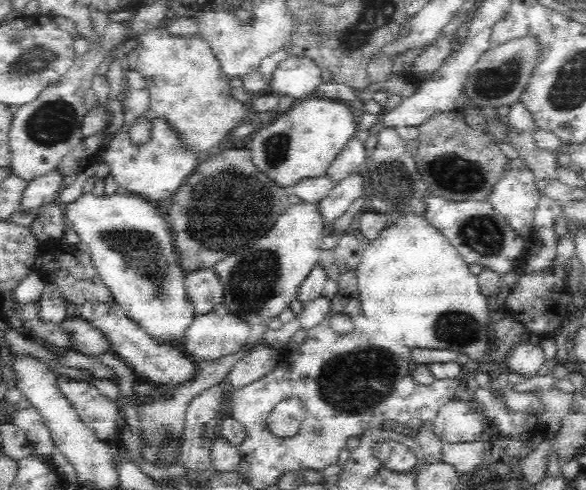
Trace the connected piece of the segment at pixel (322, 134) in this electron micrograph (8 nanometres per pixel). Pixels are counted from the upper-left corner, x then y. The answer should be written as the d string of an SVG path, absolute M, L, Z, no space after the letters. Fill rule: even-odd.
M309 98L294 104L245 142L259 172L281 186L285 193L307 178L325 175L335 157L356 134L357 114L339 101Z

